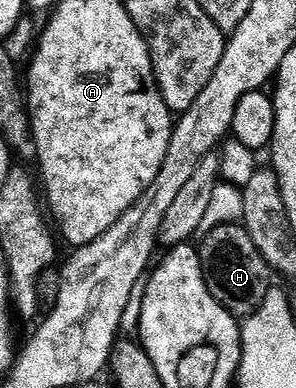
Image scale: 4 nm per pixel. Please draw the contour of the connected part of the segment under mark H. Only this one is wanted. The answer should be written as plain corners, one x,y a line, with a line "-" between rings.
243,223
220,225
199,245
200,265
204,268
204,281
210,294
227,312
237,318
247,318
257,312
273,283
274,272
254,246

